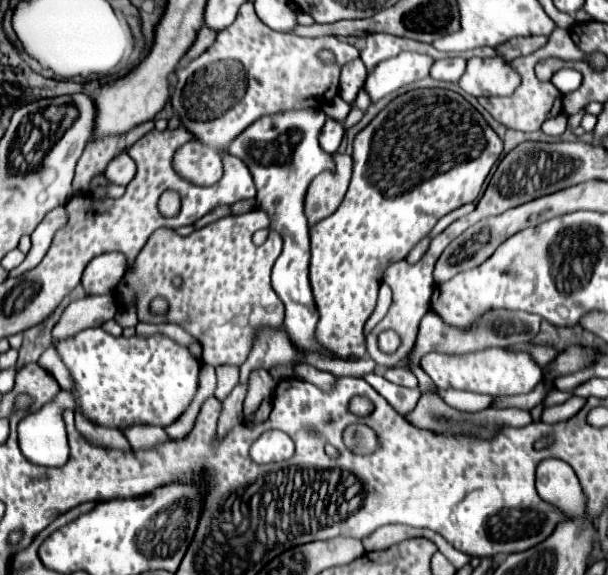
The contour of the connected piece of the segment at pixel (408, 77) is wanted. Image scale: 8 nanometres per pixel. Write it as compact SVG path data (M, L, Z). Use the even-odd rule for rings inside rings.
M403 51L397 57L381 61L365 81L365 89L371 95L371 101L377 101L403 85L419 81L429 75L433 59L429 55Z

